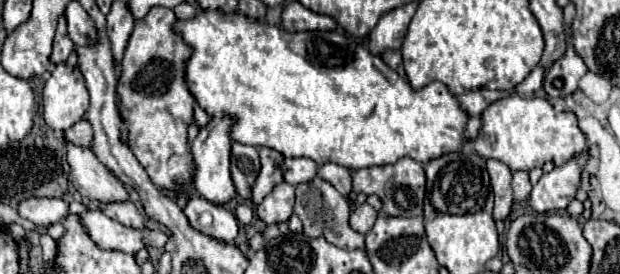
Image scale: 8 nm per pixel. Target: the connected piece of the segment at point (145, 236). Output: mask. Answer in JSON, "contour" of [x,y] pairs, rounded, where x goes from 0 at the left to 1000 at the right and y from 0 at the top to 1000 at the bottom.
{"contour":[[[158,759],[132,774],[129,796],[132,825],[139,825],[139,847],[161,912],[197,912],[203,927],[219,927],[232,898],[261,905],[271,876],[265,847],[203,832],[194,810],[171,796]]]}

